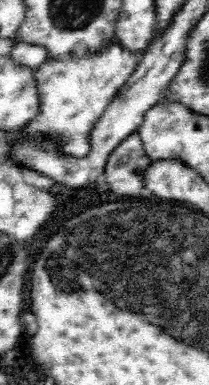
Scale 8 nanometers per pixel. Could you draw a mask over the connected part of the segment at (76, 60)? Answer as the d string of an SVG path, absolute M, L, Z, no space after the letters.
M114 34L98 51L89 51L84 55L69 53L60 57L48 57L42 62L34 71L41 97L41 114L19 131L47 133L57 137L63 153L82 157L88 151L86 138L92 124L135 72L141 58L141 53L125 47L117 38L118 34Z

